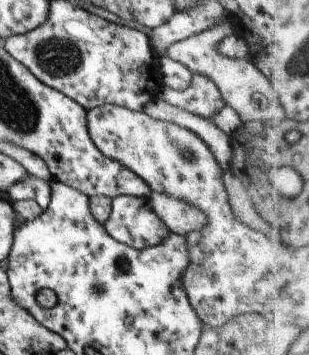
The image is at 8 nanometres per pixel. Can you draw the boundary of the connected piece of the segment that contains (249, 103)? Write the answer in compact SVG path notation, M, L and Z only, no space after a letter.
M228 20L213 25L211 29L192 35L177 43L171 44L163 51L157 47L157 51L161 55L170 57L173 61L182 63L193 74L205 75L209 77L217 89L219 89L222 101L225 105L229 105L234 111L239 113L243 124L250 122L273 122L285 121L288 119L285 105L282 103L282 89L277 93L279 101L273 101L273 92L269 80L255 65L251 59L235 59L229 58L223 53L219 53L219 41L223 41L225 37L234 34L233 27Z

